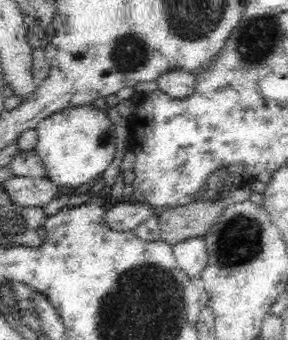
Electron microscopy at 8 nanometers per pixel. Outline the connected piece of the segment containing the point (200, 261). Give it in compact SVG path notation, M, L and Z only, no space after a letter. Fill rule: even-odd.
M191 237L173 245L175 260L181 270L191 278L200 276L200 272L205 270L209 251L205 245L204 237Z

